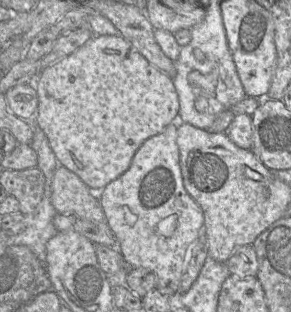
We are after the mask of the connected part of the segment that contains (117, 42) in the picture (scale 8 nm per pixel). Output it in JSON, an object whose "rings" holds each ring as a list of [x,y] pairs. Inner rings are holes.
{"rings":[[[94,35],[75,52],[43,69],[35,80],[35,87],[39,98],[35,122],[46,134],[59,165],[75,173],[92,190],[103,190],[110,182],[124,174],[142,144],[149,138],[160,134],[169,124],[179,119],[180,105],[173,79],[150,64],[129,41],[120,35]]]}

